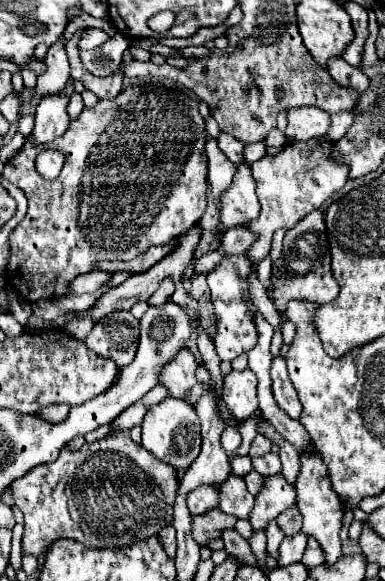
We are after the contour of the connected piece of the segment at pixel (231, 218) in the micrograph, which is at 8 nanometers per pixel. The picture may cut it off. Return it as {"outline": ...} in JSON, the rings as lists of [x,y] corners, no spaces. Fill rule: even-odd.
{"outline":[[[246,162],[236,166],[234,180],[220,196],[220,222],[224,228],[242,226],[254,220],[260,212],[260,202],[256,198],[256,184]]]}

